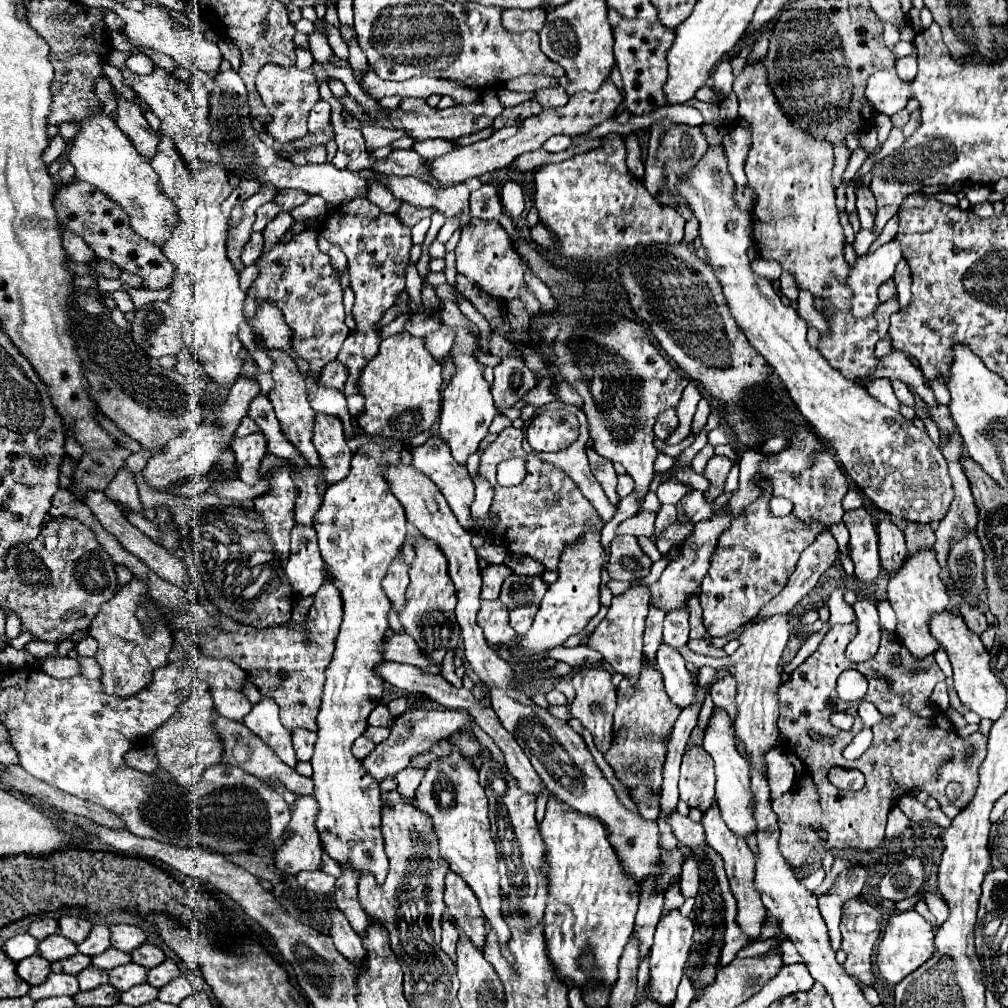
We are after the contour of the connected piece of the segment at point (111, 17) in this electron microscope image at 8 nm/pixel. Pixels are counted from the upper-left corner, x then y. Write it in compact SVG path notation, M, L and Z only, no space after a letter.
M104 10L104 22L110 30L116 30L116 32L122 32L124 30L124 24L122 24L122 18L116 16L112 10Z

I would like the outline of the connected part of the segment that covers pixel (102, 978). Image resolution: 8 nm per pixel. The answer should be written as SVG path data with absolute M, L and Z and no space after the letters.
M94 966L84 968L82 972L78 972L78 982L80 982L80 990L94 990L102 984L108 984L108 972L106 970L98 970Z

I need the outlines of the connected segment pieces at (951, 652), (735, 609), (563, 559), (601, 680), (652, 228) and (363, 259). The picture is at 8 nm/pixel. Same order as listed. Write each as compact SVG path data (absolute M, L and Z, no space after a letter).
M942 612L932 618L930 624L932 636L940 642L940 646L946 650L952 668L954 668L954 688L960 696L960 702L968 706L972 712L976 712L980 718L988 718L990 722L996 722L1002 712L1006 710L1006 688L1004 684L994 676L990 668L990 654L984 648L982 640L970 632L954 612Z
M762 492L762 498L754 500L746 512L734 516L726 532L718 538L710 570L706 572L700 590L704 626L710 636L726 636L740 624L750 622L760 608L786 586L802 550L826 530L826 524L818 524L816 520L802 522L794 514L774 516L768 502L770 494Z
M586 532L576 544L568 546L560 556L558 580L550 584L532 628L516 642L516 656L520 660L538 660L552 648L562 646L570 636L580 634L588 622L600 610L600 570L604 562L604 548L600 544L600 532Z
M590 666L578 672L572 678L572 684L576 688L576 698L570 706L570 714L582 722L582 726L592 734L596 748L606 754L612 744L612 714L616 708L616 690L612 686L612 676L600 666Z
M610 134L604 138L604 146L564 160L560 164L546 164L536 172L536 210L540 214L540 222L550 228L558 236L556 252L568 262L586 262L586 260L602 260L602 258L620 258L622 252L634 250L638 244L678 244L684 238L686 220L674 212L674 208L658 204L650 192L646 192L644 184L634 178L626 168L626 148L624 140L618 134Z
M357 198L354 202L342 204L334 208L324 218L324 228L320 234L330 242L336 244L348 258L348 272L350 272L350 288L356 294L352 316L356 320L356 332L352 332L338 354L338 360L348 366L348 382L344 386L344 394L348 400L348 408L352 412L354 424L356 416L364 408L362 396L356 390L356 380L360 378L362 368L378 354L380 344L380 330L374 326L380 322L384 312L394 306L396 298L404 292L406 280L404 270L410 262L410 228L398 220L394 214L384 214L375 204L366 198Z

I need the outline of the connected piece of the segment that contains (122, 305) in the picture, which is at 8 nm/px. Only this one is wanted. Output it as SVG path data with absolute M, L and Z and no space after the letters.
M98 289L98 293L101 295L103 294L104 297L108 297L108 296L112 297L115 300L118 308L123 313L133 311L135 309L132 299L131 299L129 293L126 291L118 290L112 294L108 294L108 293L102 292L100 289Z

